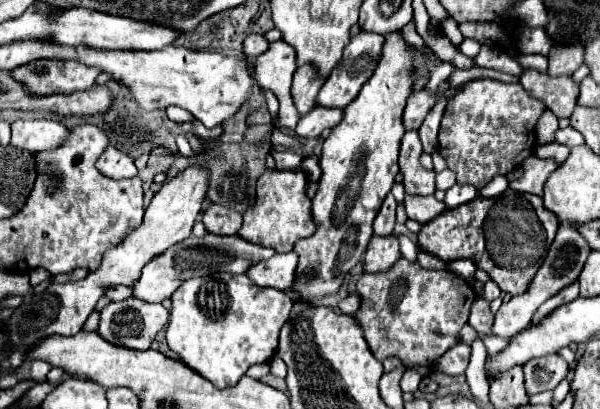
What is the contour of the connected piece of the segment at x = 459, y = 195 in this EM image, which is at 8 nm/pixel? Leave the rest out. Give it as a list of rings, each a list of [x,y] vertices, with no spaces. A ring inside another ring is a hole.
[[[456,184],[450,190],[446,190],[444,204],[446,204],[446,208],[456,208],[460,204],[466,204],[466,202],[474,200],[476,196],[478,196],[478,192],[476,192],[476,188],[470,188],[470,184],[466,184],[466,186]]]

